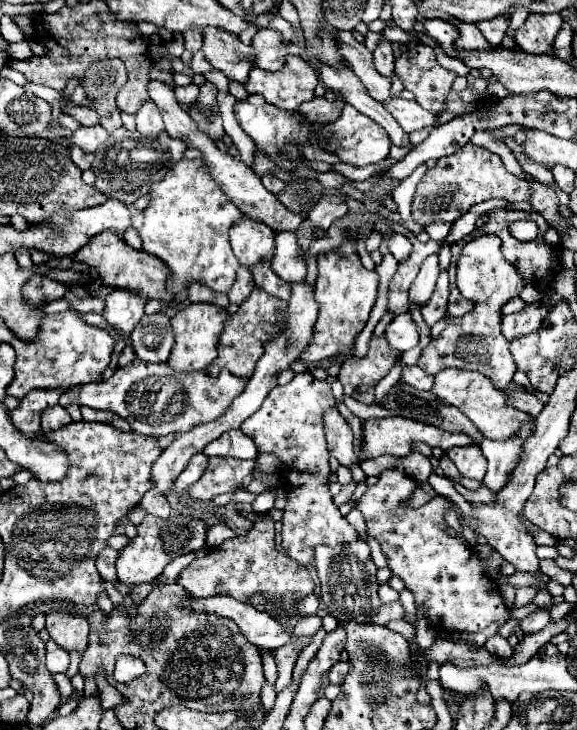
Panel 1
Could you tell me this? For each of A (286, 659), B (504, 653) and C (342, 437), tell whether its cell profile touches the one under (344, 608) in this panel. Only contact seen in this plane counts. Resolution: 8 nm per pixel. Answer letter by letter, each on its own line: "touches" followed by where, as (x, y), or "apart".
A: apart
B: apart
C: apart

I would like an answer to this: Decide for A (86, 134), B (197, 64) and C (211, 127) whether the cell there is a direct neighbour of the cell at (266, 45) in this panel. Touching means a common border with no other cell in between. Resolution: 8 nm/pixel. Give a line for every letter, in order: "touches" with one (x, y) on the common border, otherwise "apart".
A: apart
B: apart
C: apart

